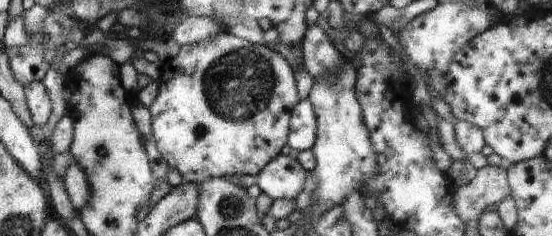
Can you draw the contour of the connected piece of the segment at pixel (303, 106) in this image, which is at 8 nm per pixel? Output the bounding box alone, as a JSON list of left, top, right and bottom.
[288,99,318,152]

